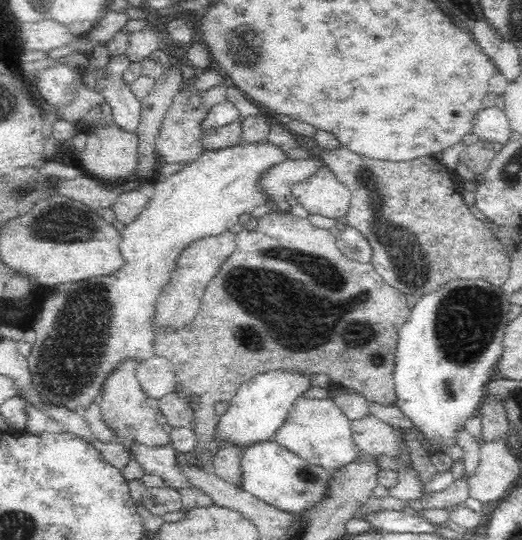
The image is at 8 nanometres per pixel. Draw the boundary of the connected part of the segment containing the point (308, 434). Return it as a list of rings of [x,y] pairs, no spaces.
[[[300,396],[293,403],[288,417],[276,429],[273,439],[311,465],[332,471],[353,461],[360,453],[354,442],[351,421],[331,398]]]

